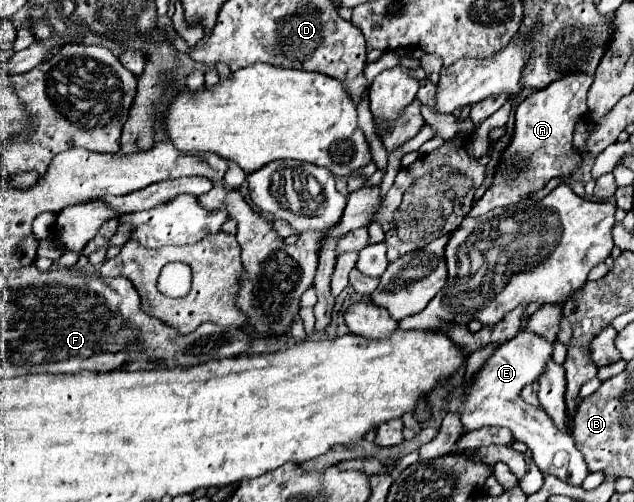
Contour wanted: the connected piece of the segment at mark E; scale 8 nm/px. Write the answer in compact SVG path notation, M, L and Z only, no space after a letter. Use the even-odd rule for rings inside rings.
M532 332L518 334L508 344L502 344L470 380L462 380L462 384L448 396L448 412L458 414L466 430L478 430L482 426L510 428L514 432L514 438L518 442L524 442L532 450L532 460L536 462L540 472L554 474L564 482L580 486L588 474L588 466L580 450L574 446L572 436L556 428L556 424L552 424L550 416L542 408L530 406L520 398L520 390L526 384L538 380L550 356L550 342Z

